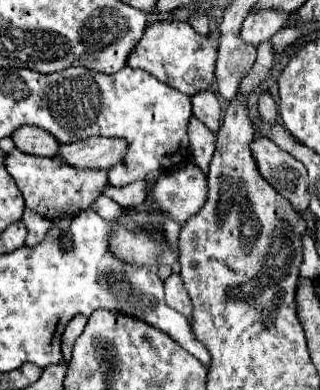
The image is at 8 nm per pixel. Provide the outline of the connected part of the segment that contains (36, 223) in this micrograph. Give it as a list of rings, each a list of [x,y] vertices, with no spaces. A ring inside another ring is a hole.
[[[25,210],[23,218],[25,226],[29,226],[29,236],[27,236],[27,246],[37,246],[41,244],[41,240],[45,238],[47,230],[53,226],[53,222],[45,220],[45,218],[37,218],[31,210]]]

